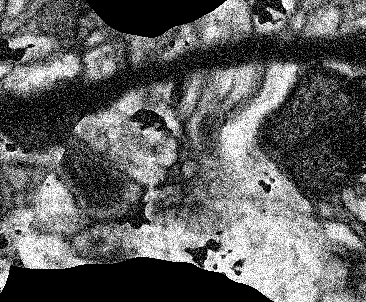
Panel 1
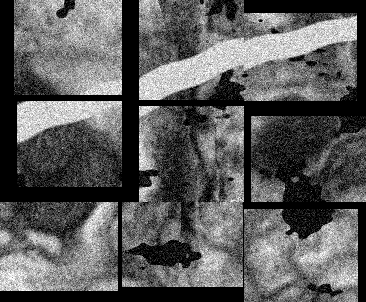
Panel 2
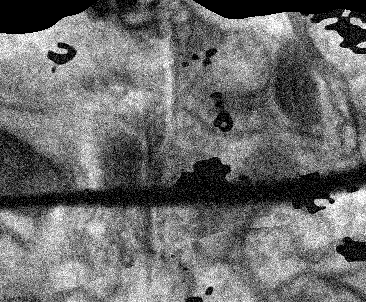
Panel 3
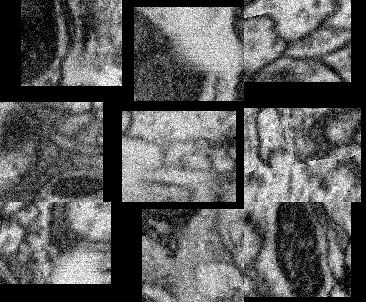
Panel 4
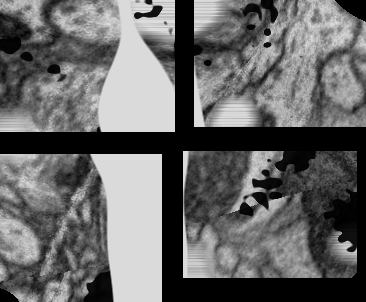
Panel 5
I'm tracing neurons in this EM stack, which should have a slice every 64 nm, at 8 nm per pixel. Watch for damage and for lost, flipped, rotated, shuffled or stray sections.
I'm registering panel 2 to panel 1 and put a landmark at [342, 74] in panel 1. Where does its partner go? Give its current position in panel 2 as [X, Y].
[41, 229]

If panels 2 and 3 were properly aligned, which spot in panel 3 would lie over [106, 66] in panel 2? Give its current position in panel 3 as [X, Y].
[74, 117]

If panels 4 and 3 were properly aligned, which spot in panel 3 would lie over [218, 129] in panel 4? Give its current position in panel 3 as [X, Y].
[90, 57]

